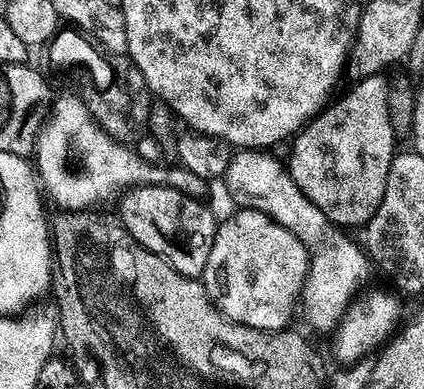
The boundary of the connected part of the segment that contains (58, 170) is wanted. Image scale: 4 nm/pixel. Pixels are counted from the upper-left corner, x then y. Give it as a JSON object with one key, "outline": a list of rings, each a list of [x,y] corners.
{"outline":[[[77,94],[66,95],[63,99],[58,98],[53,102],[52,114],[39,132],[36,144],[36,175],[44,188],[45,194],[59,203],[59,208],[74,211],[86,209],[98,205],[101,199],[113,200],[119,193],[125,192],[131,187],[147,187],[148,185],[160,185],[176,189],[181,195],[187,195],[193,199],[205,200],[207,180],[196,177],[184,165],[178,167],[164,167],[161,162],[149,163],[141,160],[133,146],[124,143],[115,143],[111,135],[100,124],[95,123],[94,116],[90,114],[85,103]]]}

